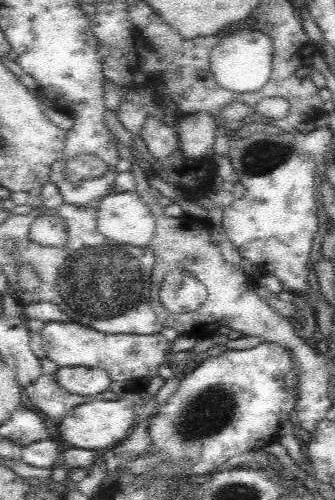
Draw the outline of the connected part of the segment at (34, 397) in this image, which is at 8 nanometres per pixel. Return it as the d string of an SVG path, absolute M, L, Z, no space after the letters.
M43 374L24 387L30 402L44 412L47 420L61 420L68 410L92 400L92 396L73 395L56 383L55 374Z

